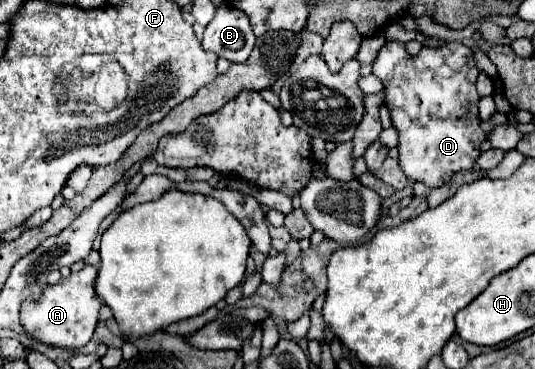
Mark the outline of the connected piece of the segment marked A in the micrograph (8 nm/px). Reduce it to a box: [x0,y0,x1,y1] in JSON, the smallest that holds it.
[21,265,101,349]

